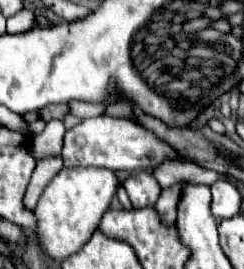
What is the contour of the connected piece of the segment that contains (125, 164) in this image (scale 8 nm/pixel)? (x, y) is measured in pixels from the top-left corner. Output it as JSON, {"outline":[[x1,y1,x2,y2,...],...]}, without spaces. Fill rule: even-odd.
{"outline":[[102,114,96,118,86,118,74,128,66,130,62,158,64,166,96,166,118,172,118,170,142,170,148,166,158,166,162,162,174,160,176,152,172,146,158,140,150,130,142,128,140,124]]}

